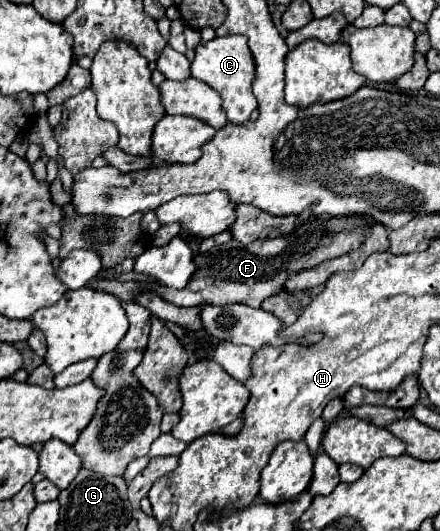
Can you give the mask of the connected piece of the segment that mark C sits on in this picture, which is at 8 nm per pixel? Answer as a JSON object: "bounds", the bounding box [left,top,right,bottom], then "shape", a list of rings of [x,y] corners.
{"bounds":[192,35,258,125],"shape":[[[224,35],[214,37],[212,41],[200,43],[196,47],[196,57],[192,61],[192,77],[204,81],[222,97],[222,109],[228,121],[240,125],[250,119],[250,113],[258,107],[258,101],[252,93],[252,79],[254,79],[254,59],[248,49],[248,39],[244,35]]]}

